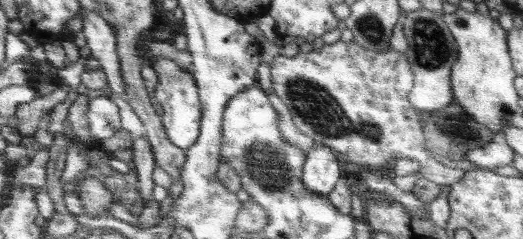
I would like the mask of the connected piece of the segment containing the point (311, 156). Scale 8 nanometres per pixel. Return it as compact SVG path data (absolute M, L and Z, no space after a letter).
M314 143L303 165L303 183L310 193L327 197L335 189L336 183L344 175L339 169L340 159L330 147Z

